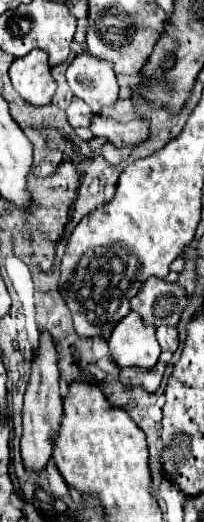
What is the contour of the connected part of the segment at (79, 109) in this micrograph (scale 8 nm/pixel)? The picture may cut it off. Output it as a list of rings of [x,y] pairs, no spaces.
[[[73,100],[67,108],[67,118],[69,118],[69,124],[73,128],[79,128],[79,126],[89,126],[91,118],[93,118],[93,112],[89,110],[89,106],[85,106],[85,102],[81,100]]]

